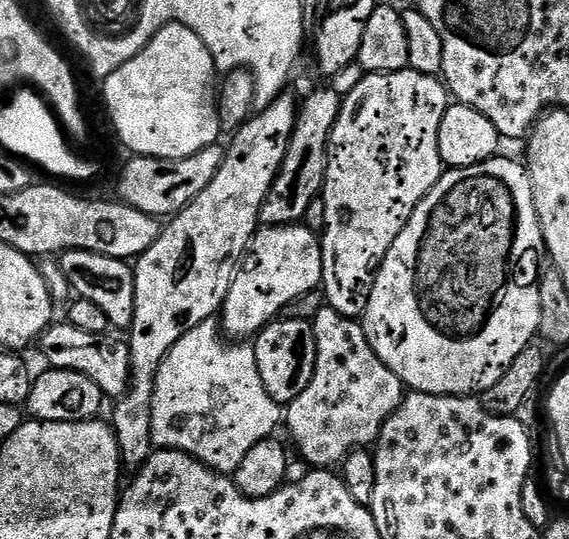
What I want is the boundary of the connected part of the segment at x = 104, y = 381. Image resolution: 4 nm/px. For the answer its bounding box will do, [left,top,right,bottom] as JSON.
[40,322,131,398]

